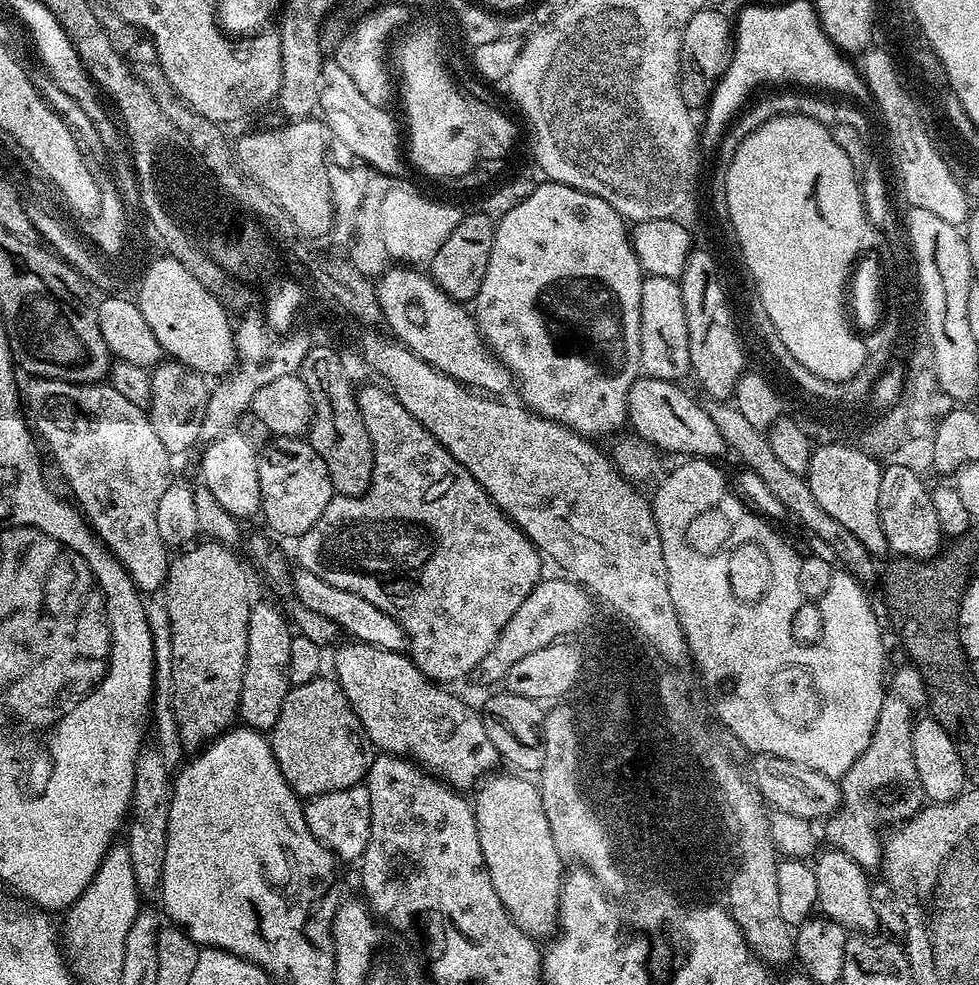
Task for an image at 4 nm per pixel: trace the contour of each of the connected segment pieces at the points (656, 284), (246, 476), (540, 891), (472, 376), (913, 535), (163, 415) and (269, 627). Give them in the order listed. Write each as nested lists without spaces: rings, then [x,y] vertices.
[[[671,276],[643,277],[640,284],[640,333],[641,342],[641,366],[643,375],[653,376],[656,380],[683,381],[683,376],[693,371],[692,347],[690,346],[690,334],[686,322],[686,306],[682,300],[682,290],[679,283]]]
[[[235,430],[228,432],[224,437],[210,441],[203,445],[204,457],[200,460],[200,476],[203,487],[210,490],[210,494],[214,494],[214,499],[222,506],[222,510],[226,510],[230,514],[234,514],[237,520],[247,522],[252,515],[261,511],[260,506],[260,483],[258,482],[258,448],[253,441],[246,439],[240,431]]]
[[[520,774],[496,775],[489,775],[479,785],[475,793],[476,800],[474,796],[478,842],[482,842],[482,858],[486,862],[490,882],[494,882],[494,891],[498,893],[502,906],[524,933],[533,938],[551,937],[557,931],[560,918],[560,891],[564,888],[565,861],[558,854],[558,846],[554,846],[554,834],[550,832],[550,822],[546,820],[539,787]]]
[[[392,266],[377,281],[381,317],[395,333],[392,334],[437,371],[485,393],[505,395],[513,387],[514,377],[485,344],[475,315],[449,298],[427,273],[418,271],[410,266]]]
[[[888,465],[884,476],[879,480],[878,502],[879,518],[882,522],[883,533],[886,534],[889,549],[898,556],[907,559],[928,560],[941,551],[940,519],[934,510],[933,498],[929,485],[924,484],[925,479],[914,470],[905,466]]]
[[[161,362],[151,369],[152,397],[146,409],[154,434],[158,434],[162,446],[170,454],[184,452],[194,443],[194,420],[192,412],[200,414],[207,406],[210,384],[200,373],[184,364]]]
[[[255,603],[248,619],[247,662],[243,672],[238,716],[245,727],[268,732],[275,726],[289,692],[288,670],[292,630],[287,617],[270,604]]]

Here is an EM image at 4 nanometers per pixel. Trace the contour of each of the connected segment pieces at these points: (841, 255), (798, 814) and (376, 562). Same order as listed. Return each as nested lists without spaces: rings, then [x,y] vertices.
[[[779,116],[766,122],[756,132],[752,132],[746,142],[736,148],[732,159],[727,161],[728,173],[723,173],[725,194],[723,205],[729,210],[730,232],[736,235],[740,243],[740,252],[744,255],[744,264],[752,275],[754,292],[764,292],[764,304],[768,304],[766,312],[772,312],[770,320],[774,329],[778,330],[786,350],[796,355],[798,362],[803,362],[806,370],[820,372],[820,378],[834,378],[840,380],[843,376],[852,376],[856,368],[860,368],[860,360],[864,360],[864,348],[860,348],[860,340],[848,332],[848,324],[843,324],[844,311],[840,308],[840,288],[844,288],[844,272],[848,272],[848,260],[852,260],[852,252],[856,252],[856,244],[860,244],[860,204],[866,196],[856,196],[856,188],[860,184],[852,184],[852,179],[858,175],[858,169],[842,154],[842,146],[834,142],[829,128],[814,122],[814,118],[801,116]]]
[[[756,754],[751,759],[750,784],[769,809],[794,814],[794,818],[817,822],[816,820],[823,821],[833,815],[841,807],[840,787],[833,777],[822,774],[818,770],[810,770],[810,766],[802,766],[798,762],[790,762],[777,756]]]
[[[379,387],[359,389],[356,392],[356,404],[360,408],[362,422],[372,439],[372,484],[362,496],[333,495],[326,510],[322,510],[322,518],[318,518],[318,522],[314,522],[314,526],[310,526],[310,530],[306,530],[306,534],[295,541],[296,556],[300,559],[297,561],[299,567],[310,570],[310,574],[318,574],[322,582],[330,582],[330,586],[338,586],[338,590],[350,590],[350,594],[366,598],[366,602],[372,602],[374,606],[378,606],[378,610],[397,620],[404,628],[410,655],[418,670],[429,681],[448,686],[451,685],[451,680],[460,680],[471,672],[473,675],[479,669],[482,658],[490,654],[494,642],[498,642],[502,630],[510,622],[510,618],[514,618],[514,610],[518,610],[518,606],[526,602],[526,598],[540,583],[542,556],[536,545],[505,516],[501,508],[497,508],[483,486],[412,417],[410,410],[406,410],[406,406],[402,406],[402,402],[398,402],[387,387]]]

